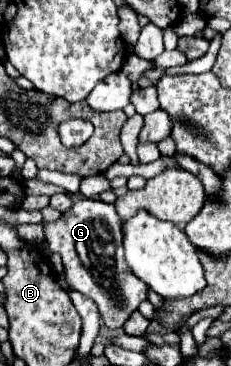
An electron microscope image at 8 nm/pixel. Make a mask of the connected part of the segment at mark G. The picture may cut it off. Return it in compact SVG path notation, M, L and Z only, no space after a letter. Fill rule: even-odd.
M81 198L57 222L43 224L43 228L49 250L59 252L63 258L69 286L93 298L101 312L103 324L111 330L119 330L139 308L139 304L147 300L149 288L139 278L135 278L135 274L131 274L131 268L125 262L123 230L121 220L115 214L115 206L101 200Z

